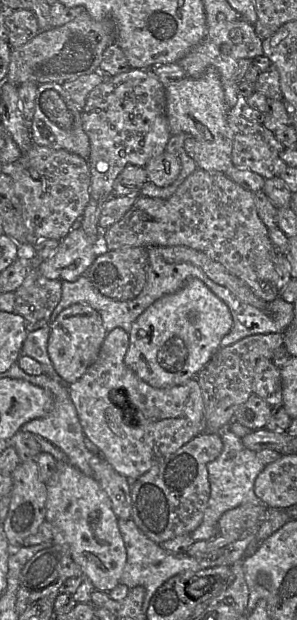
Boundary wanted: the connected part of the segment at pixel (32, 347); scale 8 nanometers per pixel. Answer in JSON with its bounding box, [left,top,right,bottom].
[21,325,65,384]

